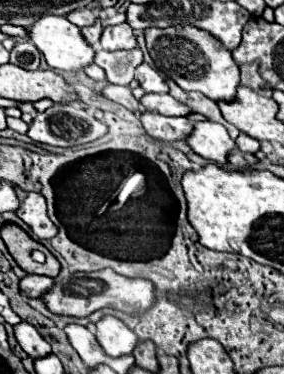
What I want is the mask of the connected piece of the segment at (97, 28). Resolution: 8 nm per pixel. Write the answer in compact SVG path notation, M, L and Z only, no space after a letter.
M97 17L97 21L95 21L91 27L83 27L83 29L81 29L81 33L85 35L85 39L87 39L91 45L95 45L95 43L99 41L101 31L103 31L103 19L99 19L99 17Z

